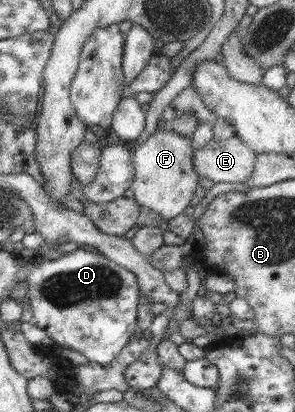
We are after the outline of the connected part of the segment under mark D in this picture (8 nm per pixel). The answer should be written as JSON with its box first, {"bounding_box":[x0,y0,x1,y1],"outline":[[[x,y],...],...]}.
{"bounding_box":[25,248,139,363],"outline":[[[77,248],[56,260],[40,260],[28,270],[25,280],[25,302],[32,313],[31,322],[45,331],[53,341],[53,347],[68,348],[83,354],[89,362],[109,363],[133,336],[137,323],[139,286],[132,272],[108,261],[100,253],[94,254]]]}

